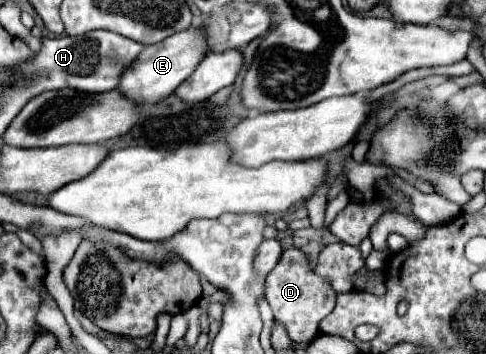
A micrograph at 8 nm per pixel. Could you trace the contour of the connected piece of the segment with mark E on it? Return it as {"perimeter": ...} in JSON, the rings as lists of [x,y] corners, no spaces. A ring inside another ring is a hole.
{"perimeter":[[[197,23],[197,25],[189,27],[187,31],[167,37],[165,41],[161,41],[157,45],[147,45],[139,57],[139,63],[135,63],[129,71],[125,71],[117,89],[121,93],[127,93],[133,101],[137,101],[141,105],[155,105],[155,103],[163,101],[165,97],[169,97],[193,73],[193,69],[197,69],[197,65],[209,53],[211,51],[207,45],[205,25]]]}

